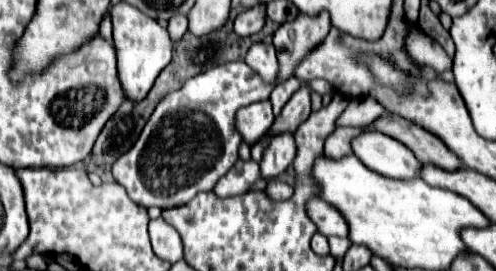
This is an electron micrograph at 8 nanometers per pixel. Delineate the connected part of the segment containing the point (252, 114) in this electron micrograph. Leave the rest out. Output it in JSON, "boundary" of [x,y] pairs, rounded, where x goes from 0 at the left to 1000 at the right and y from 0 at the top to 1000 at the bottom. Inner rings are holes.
{"boundary":[[[542,369],[510,376],[474,421],[474,465],[482,472],[486,509],[510,539],[546,472],[550,435]]]}

